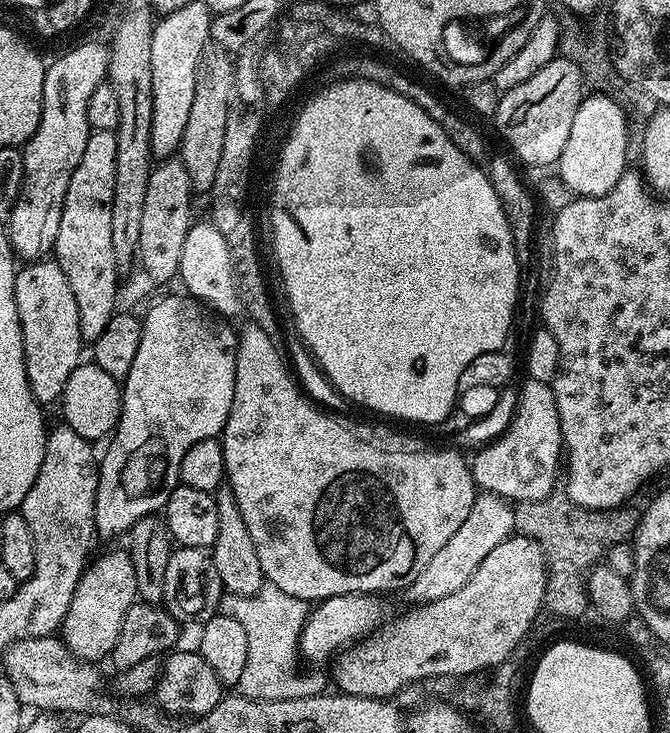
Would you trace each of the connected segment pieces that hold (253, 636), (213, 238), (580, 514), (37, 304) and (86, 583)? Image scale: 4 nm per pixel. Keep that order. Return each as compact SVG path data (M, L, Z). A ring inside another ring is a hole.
M265 583L254 596L234 596L225 594L220 600L220 612L239 622L242 630L246 630L246 667L242 669L242 678L238 685L239 695L248 696L252 700L280 701L293 700L298 697L323 695L328 687L328 676L321 669L313 669L310 676L301 678L298 675L296 660L299 659L299 643L301 630L308 619L309 601L295 598L284 590L270 583Z
M211 222L193 223L182 245L182 260L178 273L179 283L184 283L183 291L192 299L200 301L211 311L224 318L232 318L241 311L240 294L236 290L236 277L232 274L232 259L228 237L223 236Z
M553 490L544 499L521 501L515 505L514 530L519 535L534 538L542 547L544 565L552 579L544 595L547 611L562 618L578 618L589 611L587 587L581 580L610 548L629 541L635 535L642 512L639 507L632 507L628 504L607 512L590 512L574 503L562 490Z
M45 258L25 263L16 273L14 282L14 306L18 310L18 322L22 326L22 350L26 362L26 378L32 393L41 406L55 405L64 393L66 378L82 363L80 356L80 327L78 326L78 302L74 302L74 292L62 274L62 268L55 259Z
M127 550L108 552L95 560L96 557L85 567L62 625L64 643L81 660L89 662L100 662L111 653L114 642L118 642L118 630L122 630L126 610L138 600L134 562Z

